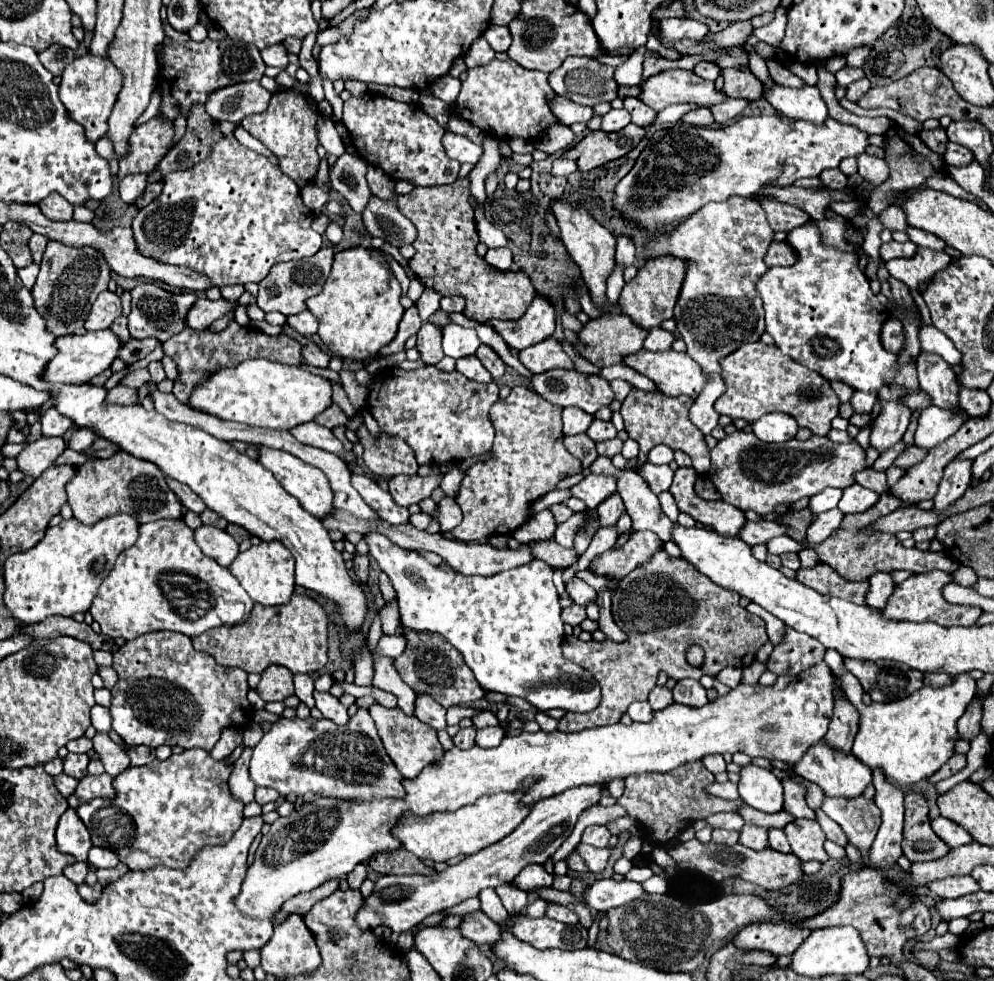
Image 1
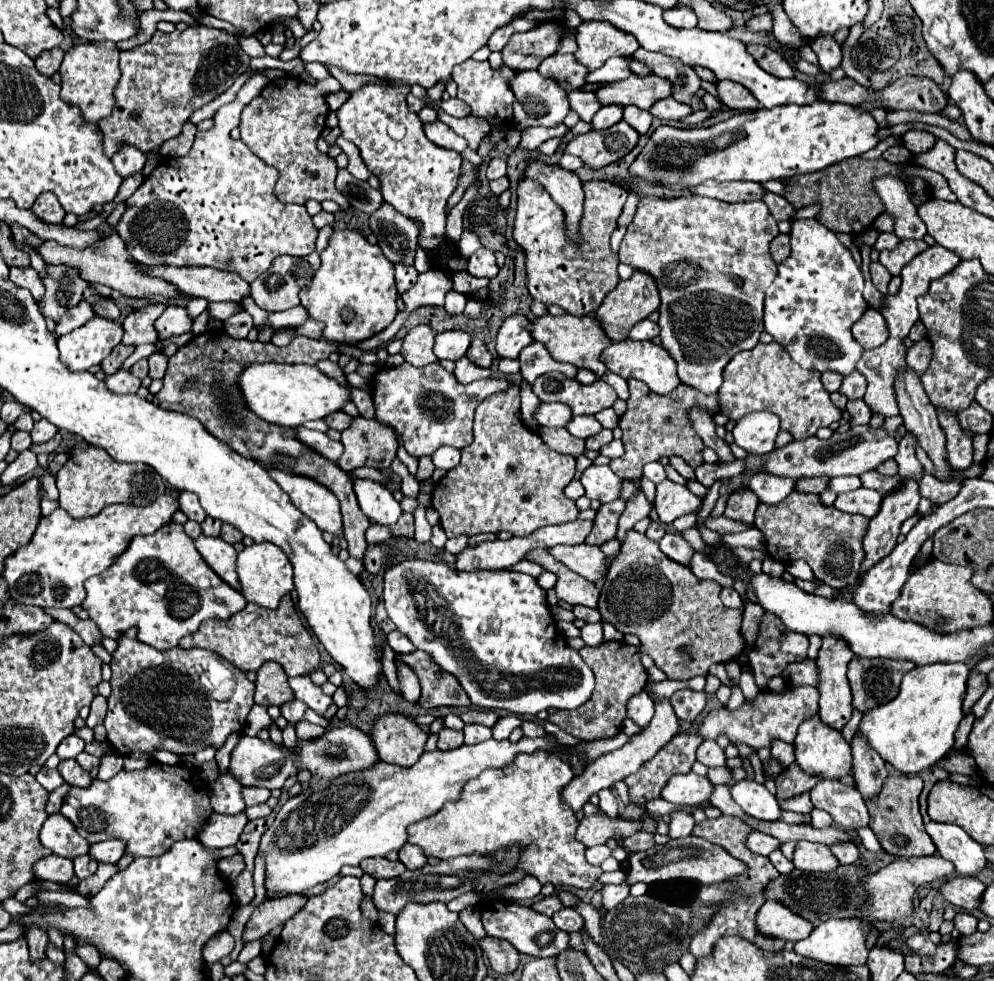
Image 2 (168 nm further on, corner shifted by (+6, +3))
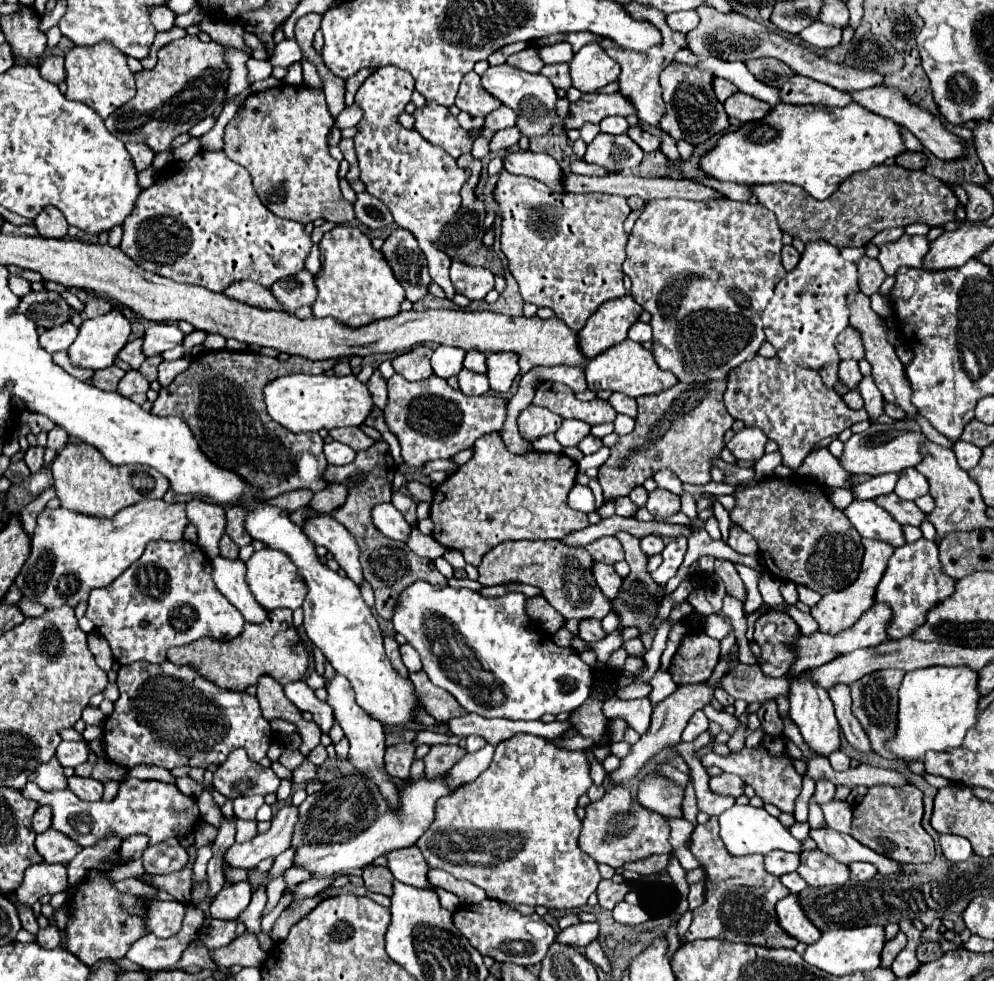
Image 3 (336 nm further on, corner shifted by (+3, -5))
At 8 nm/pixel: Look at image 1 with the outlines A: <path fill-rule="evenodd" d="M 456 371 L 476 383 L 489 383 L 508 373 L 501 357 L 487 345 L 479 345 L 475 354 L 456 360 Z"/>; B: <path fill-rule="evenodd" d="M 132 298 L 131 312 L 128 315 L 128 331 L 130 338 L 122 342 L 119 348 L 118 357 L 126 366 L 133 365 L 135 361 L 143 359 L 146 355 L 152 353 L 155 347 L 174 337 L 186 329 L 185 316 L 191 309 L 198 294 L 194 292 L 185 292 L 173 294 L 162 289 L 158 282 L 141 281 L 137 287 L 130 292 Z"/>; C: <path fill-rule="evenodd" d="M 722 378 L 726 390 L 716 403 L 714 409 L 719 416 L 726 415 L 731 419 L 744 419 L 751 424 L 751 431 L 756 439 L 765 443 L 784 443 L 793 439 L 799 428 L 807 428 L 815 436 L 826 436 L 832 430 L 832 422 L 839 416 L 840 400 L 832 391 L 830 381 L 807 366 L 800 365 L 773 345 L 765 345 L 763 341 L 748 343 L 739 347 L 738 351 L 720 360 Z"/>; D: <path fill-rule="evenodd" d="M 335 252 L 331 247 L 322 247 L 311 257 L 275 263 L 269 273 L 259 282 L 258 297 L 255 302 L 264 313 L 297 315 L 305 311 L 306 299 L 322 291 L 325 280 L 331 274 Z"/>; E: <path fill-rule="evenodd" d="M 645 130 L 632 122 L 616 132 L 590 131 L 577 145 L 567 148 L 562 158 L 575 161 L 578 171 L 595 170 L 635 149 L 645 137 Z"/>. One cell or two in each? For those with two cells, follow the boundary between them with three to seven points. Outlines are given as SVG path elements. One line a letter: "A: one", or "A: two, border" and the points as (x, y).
A: two, border (474, 354), (482, 366), (494, 378)
B: two, border (130, 338), (153, 337), (160, 343)
C: two, border (750, 423), (767, 412), (780, 411), (788, 414), (800, 427)
D: one
E: one

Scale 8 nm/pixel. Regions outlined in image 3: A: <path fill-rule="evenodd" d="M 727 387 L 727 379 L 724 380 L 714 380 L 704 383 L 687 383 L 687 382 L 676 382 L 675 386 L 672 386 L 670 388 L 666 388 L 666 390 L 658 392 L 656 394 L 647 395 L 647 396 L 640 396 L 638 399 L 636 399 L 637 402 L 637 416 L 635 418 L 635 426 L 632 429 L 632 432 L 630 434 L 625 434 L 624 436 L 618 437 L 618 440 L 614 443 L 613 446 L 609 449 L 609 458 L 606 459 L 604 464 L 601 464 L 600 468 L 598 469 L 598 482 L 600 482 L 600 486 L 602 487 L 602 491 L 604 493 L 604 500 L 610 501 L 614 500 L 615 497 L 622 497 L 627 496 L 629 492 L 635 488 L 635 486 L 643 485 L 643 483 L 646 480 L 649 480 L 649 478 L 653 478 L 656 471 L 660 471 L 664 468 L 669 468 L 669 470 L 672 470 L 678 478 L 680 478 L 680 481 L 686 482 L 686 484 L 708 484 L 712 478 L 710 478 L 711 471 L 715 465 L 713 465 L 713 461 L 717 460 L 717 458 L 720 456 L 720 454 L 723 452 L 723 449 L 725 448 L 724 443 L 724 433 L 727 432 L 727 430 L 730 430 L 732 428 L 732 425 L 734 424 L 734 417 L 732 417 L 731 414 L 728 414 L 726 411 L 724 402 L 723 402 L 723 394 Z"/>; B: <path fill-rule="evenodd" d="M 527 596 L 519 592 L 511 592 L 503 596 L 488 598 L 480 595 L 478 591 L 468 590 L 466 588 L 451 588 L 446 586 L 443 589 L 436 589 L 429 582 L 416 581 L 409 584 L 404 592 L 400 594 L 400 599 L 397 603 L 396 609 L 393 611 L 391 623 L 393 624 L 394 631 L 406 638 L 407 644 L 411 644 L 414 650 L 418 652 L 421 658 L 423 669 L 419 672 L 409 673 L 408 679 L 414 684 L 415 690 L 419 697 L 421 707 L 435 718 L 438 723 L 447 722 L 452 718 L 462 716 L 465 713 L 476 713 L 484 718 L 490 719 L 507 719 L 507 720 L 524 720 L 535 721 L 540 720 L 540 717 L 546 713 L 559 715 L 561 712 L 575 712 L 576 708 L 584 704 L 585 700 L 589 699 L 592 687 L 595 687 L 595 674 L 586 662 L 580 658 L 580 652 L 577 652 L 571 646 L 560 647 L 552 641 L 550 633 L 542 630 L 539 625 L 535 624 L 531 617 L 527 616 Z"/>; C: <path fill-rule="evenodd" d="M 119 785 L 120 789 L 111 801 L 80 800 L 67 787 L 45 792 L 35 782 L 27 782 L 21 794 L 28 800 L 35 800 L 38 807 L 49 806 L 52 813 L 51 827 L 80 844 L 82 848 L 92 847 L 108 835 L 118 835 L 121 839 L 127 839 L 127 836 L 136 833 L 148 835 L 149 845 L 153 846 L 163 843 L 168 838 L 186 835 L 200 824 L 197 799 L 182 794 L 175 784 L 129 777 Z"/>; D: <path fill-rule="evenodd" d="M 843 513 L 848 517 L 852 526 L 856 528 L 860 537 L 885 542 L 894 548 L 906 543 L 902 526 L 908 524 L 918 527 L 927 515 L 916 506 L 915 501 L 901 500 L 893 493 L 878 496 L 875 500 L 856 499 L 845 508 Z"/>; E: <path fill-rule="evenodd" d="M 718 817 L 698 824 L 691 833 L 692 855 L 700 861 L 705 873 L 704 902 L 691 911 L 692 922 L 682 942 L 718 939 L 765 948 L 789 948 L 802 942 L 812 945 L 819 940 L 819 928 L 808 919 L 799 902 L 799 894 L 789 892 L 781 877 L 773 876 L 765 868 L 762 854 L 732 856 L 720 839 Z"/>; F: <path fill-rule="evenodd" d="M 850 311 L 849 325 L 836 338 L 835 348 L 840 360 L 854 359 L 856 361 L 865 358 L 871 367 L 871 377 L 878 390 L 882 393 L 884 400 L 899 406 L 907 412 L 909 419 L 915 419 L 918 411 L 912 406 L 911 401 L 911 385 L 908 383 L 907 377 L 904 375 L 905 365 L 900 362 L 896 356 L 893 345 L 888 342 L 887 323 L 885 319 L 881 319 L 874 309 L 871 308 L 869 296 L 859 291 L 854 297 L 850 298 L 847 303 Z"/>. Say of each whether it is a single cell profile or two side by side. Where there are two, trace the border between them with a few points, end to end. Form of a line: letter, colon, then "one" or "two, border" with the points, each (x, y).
A: one
B: two, border (423, 668), (427, 677), (434, 684), (447, 691), (465, 712)
C: one
D: two, border (874, 501), (888, 513), (901, 526)
E: two, border (790, 892), (782, 897), (775, 904), (774, 908), (779, 925), (798, 942)
F: two, border (849, 325), (859, 334), (865, 357)

